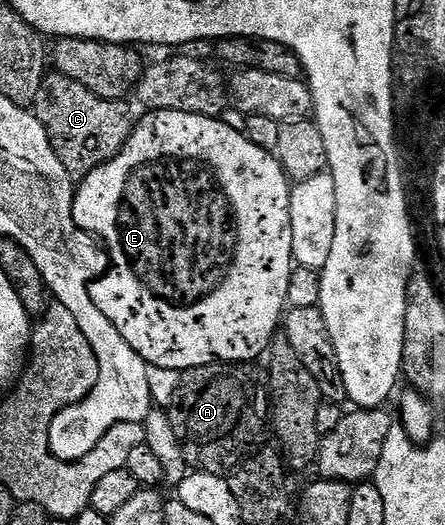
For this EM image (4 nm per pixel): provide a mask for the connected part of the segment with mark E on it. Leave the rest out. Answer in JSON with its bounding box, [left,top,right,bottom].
[74,111,294,369]

